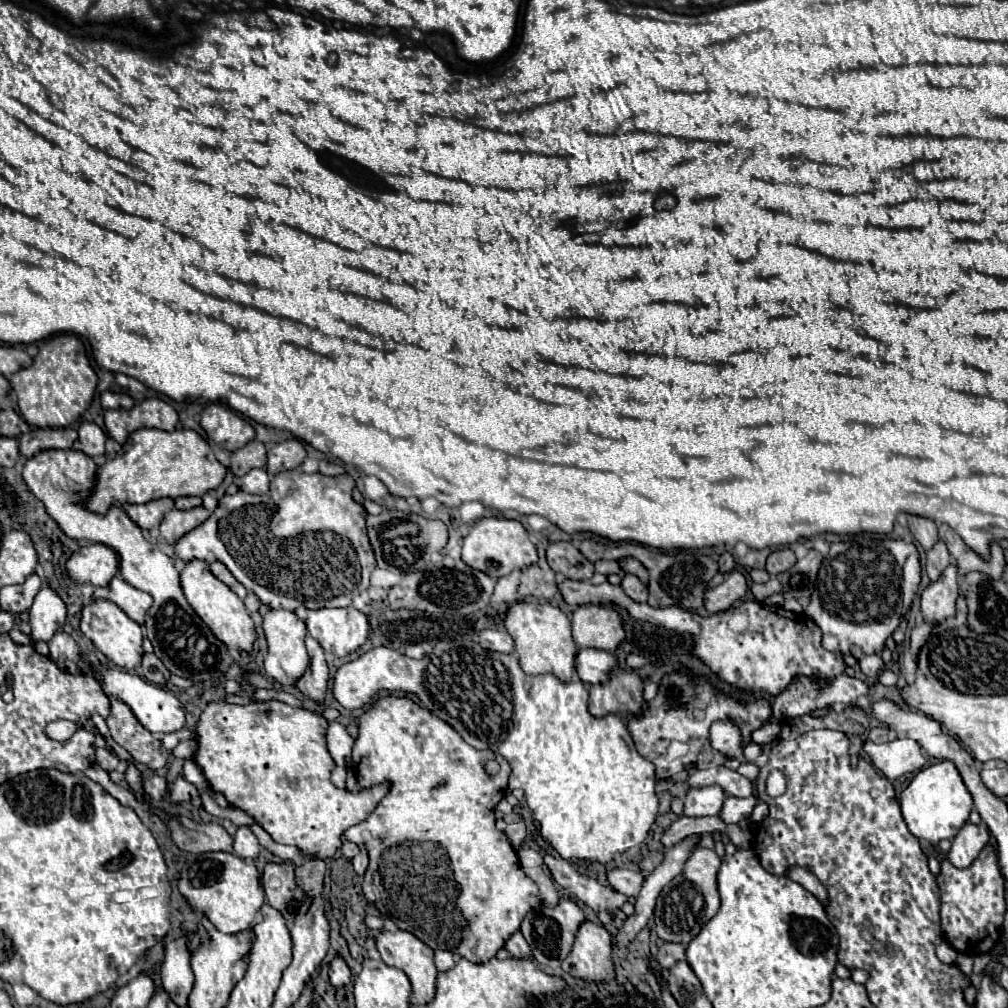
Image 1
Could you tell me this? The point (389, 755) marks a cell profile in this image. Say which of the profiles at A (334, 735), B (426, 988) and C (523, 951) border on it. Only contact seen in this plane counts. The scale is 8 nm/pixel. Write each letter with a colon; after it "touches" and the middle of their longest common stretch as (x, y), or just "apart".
A: touches (351, 753)
B: touches (417, 937)
C: touches (510, 936)

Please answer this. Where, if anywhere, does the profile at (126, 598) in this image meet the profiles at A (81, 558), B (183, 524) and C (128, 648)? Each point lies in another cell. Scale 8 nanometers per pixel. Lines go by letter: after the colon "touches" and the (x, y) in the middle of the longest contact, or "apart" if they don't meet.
A: touches (109, 583)
B: apart
C: touches (120, 609)

